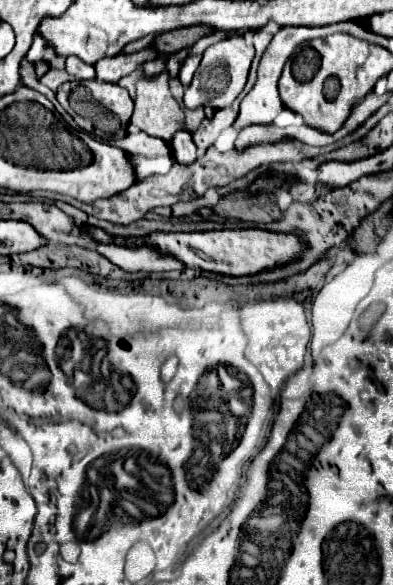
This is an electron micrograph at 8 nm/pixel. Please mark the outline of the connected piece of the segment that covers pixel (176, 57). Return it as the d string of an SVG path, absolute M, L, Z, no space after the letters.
M185 49L175 53L174 55L170 55L166 59L166 68L167 70L169 70L168 71L169 75L172 78L178 77L180 70L180 62L184 61L187 58L188 54L189 54L189 50Z

